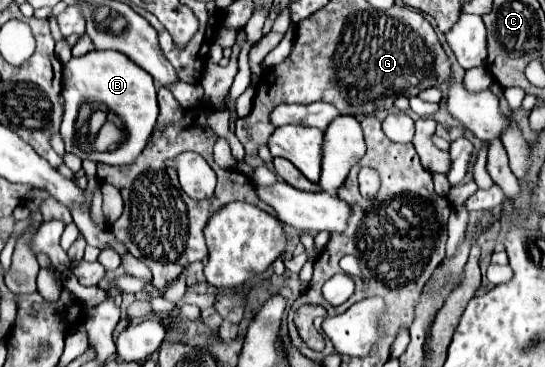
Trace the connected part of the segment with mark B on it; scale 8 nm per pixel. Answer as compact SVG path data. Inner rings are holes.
M94 49L92 53L86 53L84 57L72 57L64 65L62 97L64 97L64 115L70 115L66 117L66 121L74 121L72 115L78 115L80 105L86 101L92 101L92 103L102 103L110 111L114 111L124 121L124 127L128 133L128 139L114 151L104 151L104 153L88 151L88 153L80 153L80 157L102 161L108 165L126 165L126 163L132 163L144 151L144 145L158 117L157 89L154 87L152 75L140 69L120 51Z

